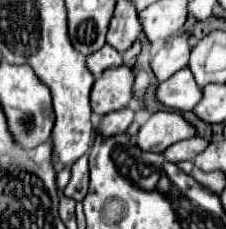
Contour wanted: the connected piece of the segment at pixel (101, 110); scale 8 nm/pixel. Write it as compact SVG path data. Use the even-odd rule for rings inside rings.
M117 66L109 68L103 72L101 78L95 80L93 90L91 90L91 108L97 116L105 116L109 112L121 110L129 106L133 92L135 74L127 66Z

